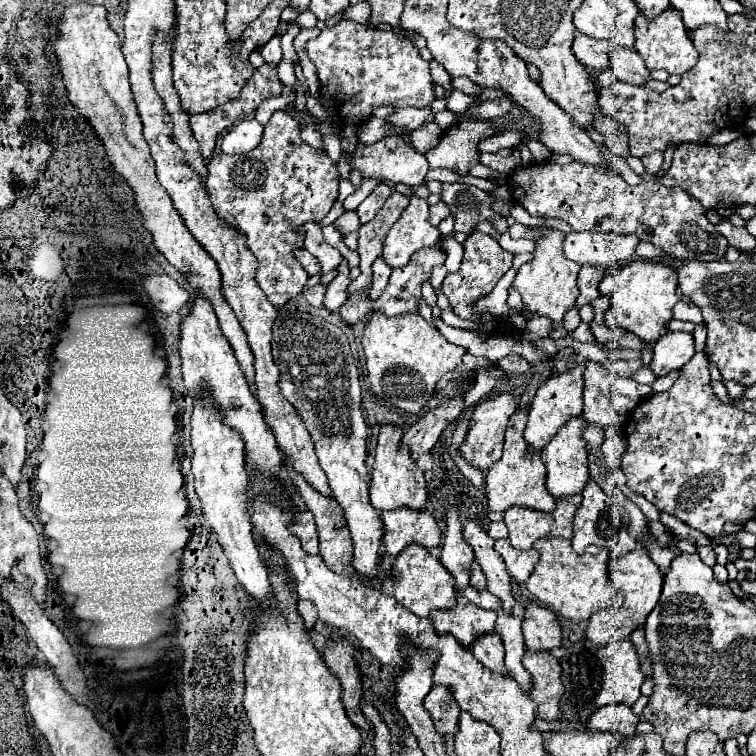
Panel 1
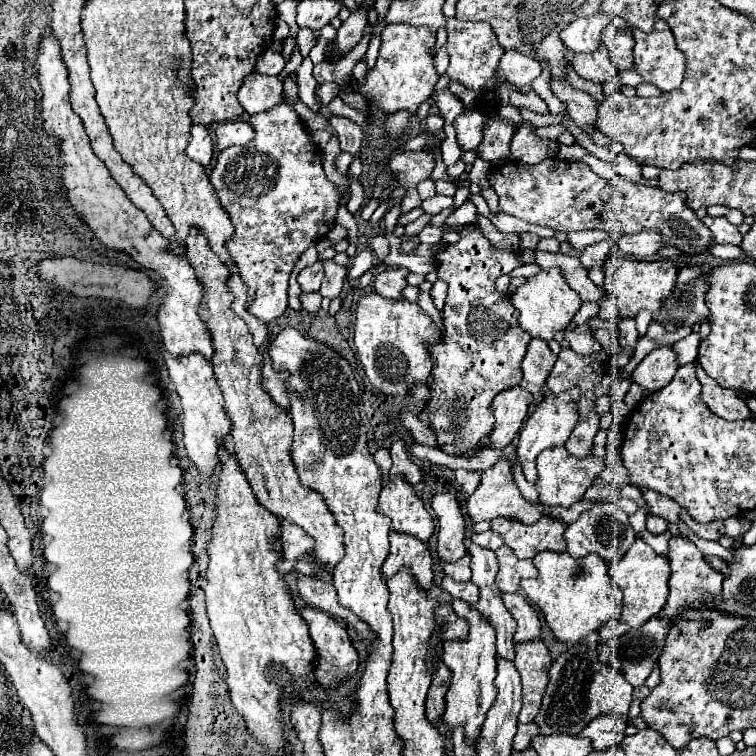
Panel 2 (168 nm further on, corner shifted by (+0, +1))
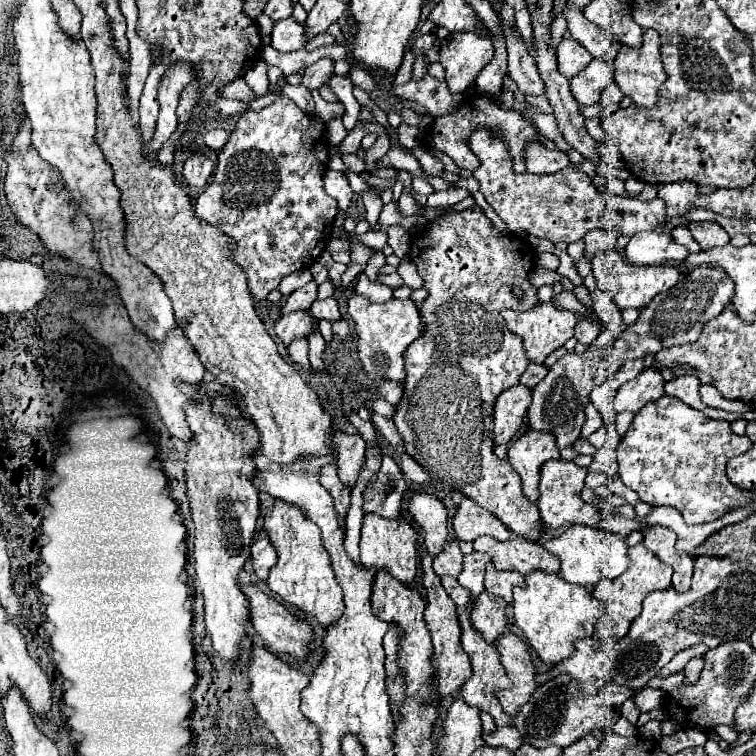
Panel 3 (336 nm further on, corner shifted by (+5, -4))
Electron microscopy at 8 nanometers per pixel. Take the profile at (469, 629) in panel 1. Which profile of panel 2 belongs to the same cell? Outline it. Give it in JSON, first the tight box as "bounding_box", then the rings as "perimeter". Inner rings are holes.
{"bounding_box":[442,600,496,744],"perimeter":[[[454,600],[452,602],[456,614],[460,618],[466,618],[470,624],[470,634],[462,642],[446,642],[444,644],[444,664],[452,670],[452,684],[446,694],[446,708],[442,714],[442,722],[454,730],[458,726],[464,728],[466,738],[476,744],[476,738],[480,734],[480,728],[484,724],[486,712],[490,710],[492,702],[496,700],[496,646],[494,646],[494,630],[492,626],[476,612],[470,608],[468,602],[464,600]]]}

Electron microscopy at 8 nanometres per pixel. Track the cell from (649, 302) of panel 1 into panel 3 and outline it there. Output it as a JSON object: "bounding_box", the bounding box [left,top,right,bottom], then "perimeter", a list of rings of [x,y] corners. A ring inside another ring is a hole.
{"bounding_box":[591,249,679,309],"perimeter":[[[617,249],[597,251],[591,265],[593,265],[593,277],[597,279],[597,287],[601,291],[607,291],[619,309],[627,309],[627,307],[643,309],[643,307],[647,307],[647,303],[651,303],[651,299],[657,293],[669,291],[679,281],[679,271],[673,265],[637,267],[637,265],[627,263],[625,255]]]}

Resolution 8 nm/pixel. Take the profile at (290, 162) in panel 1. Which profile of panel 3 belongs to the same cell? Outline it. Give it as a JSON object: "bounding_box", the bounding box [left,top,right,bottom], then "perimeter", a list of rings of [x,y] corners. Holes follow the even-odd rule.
{"bounding_box":[195,97,337,303],"perimeter":[[[287,97],[259,111],[249,109],[239,117],[229,141],[219,151],[213,179],[195,199],[195,213],[237,241],[235,261],[245,269],[249,291],[259,303],[267,301],[285,275],[311,267],[329,243],[337,201],[323,189],[323,173],[329,163],[327,143],[325,125],[317,117],[303,113]]]}

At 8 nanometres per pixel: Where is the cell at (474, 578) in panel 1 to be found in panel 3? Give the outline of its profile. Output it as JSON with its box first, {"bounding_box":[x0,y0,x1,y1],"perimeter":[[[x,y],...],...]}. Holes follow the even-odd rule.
{"bounding_box":[433,539,463,577],"perimeter":[[[455,539],[449,541],[447,547],[443,549],[443,553],[435,557],[433,569],[439,577],[445,577],[445,575],[457,577],[459,571],[463,571],[463,553],[461,553],[459,543]]]}

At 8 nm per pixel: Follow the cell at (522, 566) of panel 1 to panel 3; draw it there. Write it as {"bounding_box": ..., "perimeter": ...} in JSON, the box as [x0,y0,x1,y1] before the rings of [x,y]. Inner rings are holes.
{"bounding_box":[485,563,525,603],"perimeter":[[[487,563],[487,573],[485,573],[485,589],[497,597],[503,597],[507,603],[511,603],[511,589],[519,585],[525,587],[525,577],[517,571],[499,571],[495,565]]]}

